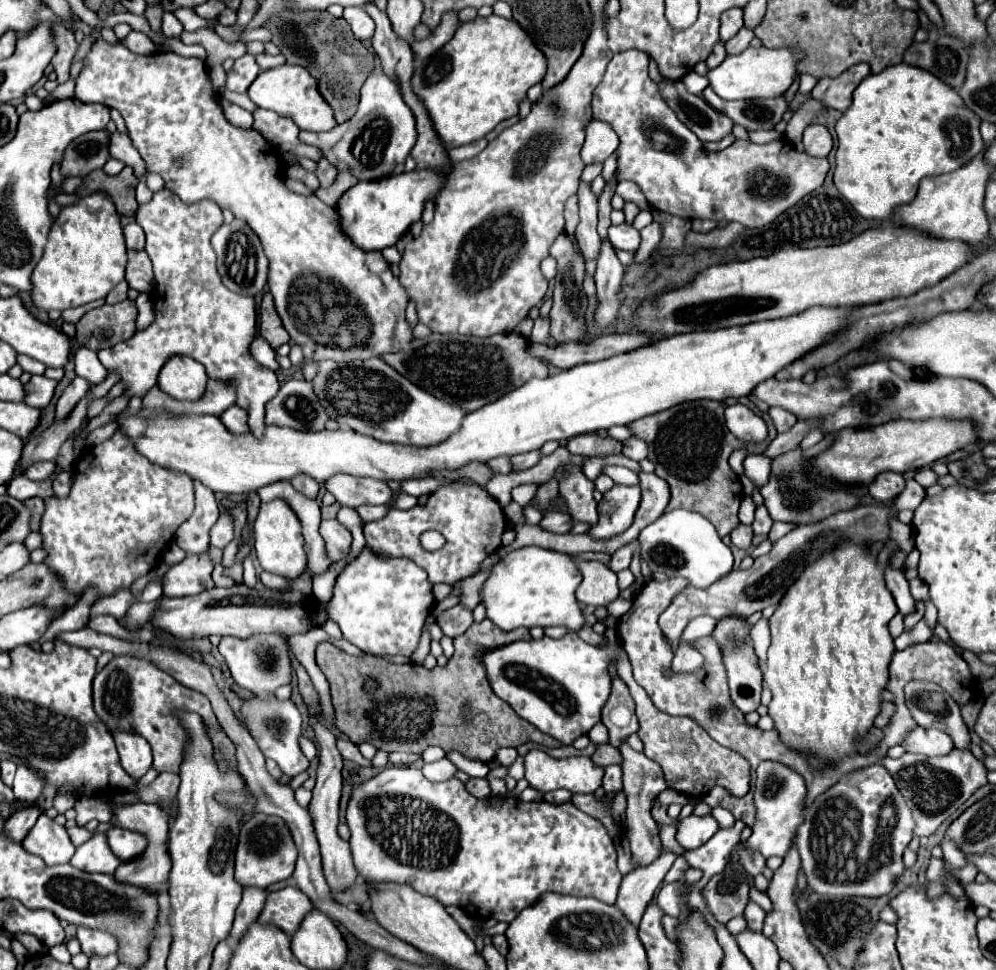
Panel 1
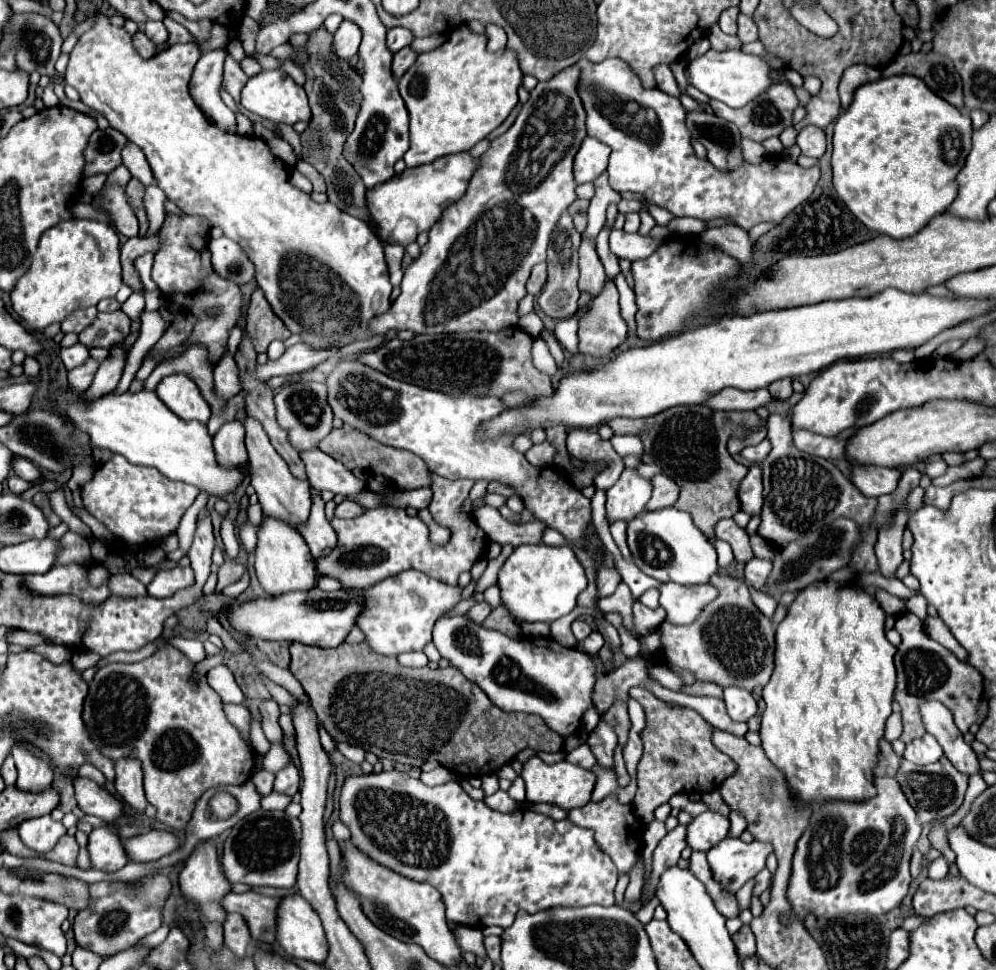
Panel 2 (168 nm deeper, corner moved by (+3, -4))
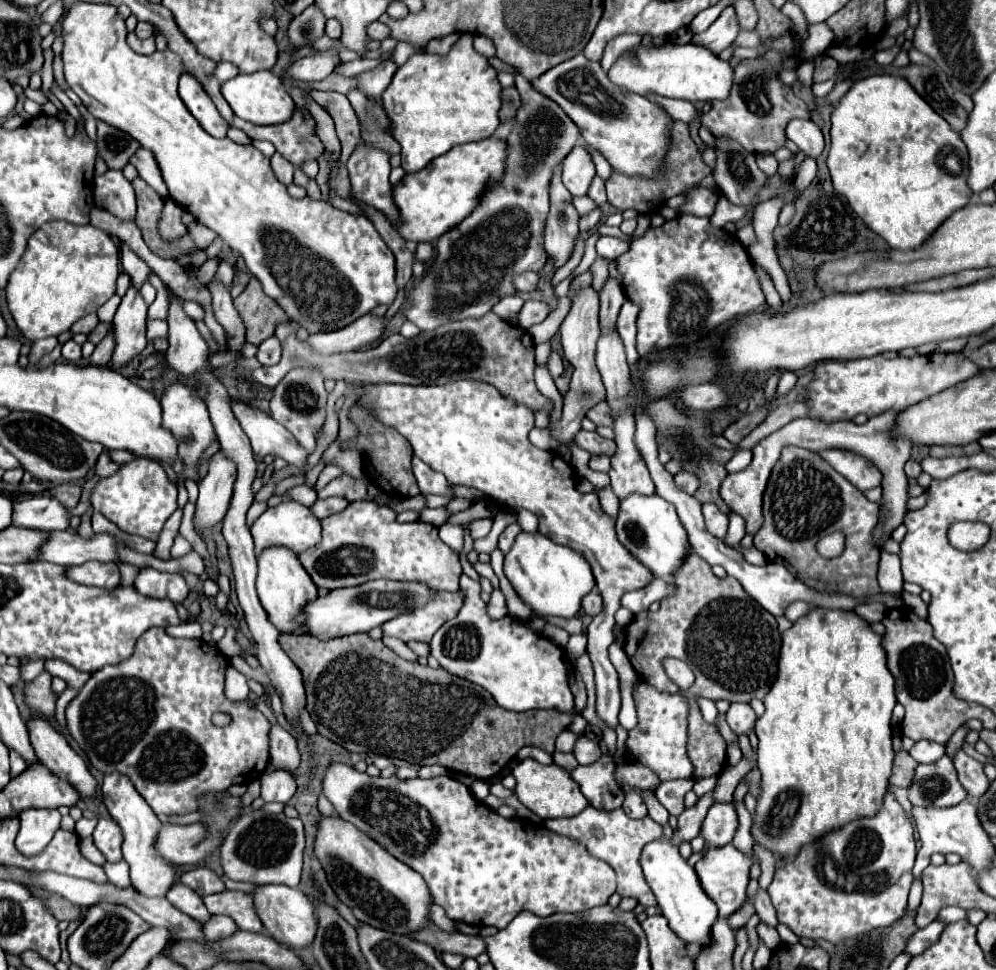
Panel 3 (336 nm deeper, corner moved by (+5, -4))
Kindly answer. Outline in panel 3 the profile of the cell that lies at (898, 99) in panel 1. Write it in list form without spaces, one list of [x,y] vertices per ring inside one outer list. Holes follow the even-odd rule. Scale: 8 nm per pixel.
[[[869,75],[857,79],[841,97],[831,115],[831,149],[827,167],[833,187],[847,199],[863,223],[883,237],[893,249],[919,247],[953,211],[971,203],[967,187],[969,157],[961,135],[909,87],[907,79],[893,75]]]

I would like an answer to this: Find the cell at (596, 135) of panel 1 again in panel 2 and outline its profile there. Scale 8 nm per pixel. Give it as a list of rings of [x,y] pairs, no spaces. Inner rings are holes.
[[[585,137],[583,145],[579,147],[573,163],[573,175],[575,181],[589,183],[595,181],[605,169],[607,169],[607,159],[609,159],[611,149],[605,143],[599,143],[597,139]]]

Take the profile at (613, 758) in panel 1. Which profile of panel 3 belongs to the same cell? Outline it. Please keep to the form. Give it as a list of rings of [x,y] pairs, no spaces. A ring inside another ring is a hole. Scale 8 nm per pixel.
[[[555,751],[555,753],[553,753],[553,761],[555,761],[557,765],[561,765],[561,767],[569,769],[569,771],[573,771],[573,767],[577,767],[577,765],[579,765],[573,753],[559,753],[559,751]]]

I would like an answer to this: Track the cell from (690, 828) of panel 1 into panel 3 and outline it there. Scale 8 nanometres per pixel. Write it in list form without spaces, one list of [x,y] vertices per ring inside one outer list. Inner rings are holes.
[[[715,803],[707,813],[699,835],[709,847],[723,847],[725,843],[731,843],[735,829],[737,813],[733,803]]]

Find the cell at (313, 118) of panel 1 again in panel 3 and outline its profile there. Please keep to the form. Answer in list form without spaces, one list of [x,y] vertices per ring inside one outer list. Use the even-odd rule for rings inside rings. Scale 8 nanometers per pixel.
[[[273,71],[239,73],[237,77],[233,77],[221,85],[221,93],[227,99],[227,103],[231,105],[235,115],[239,115],[245,121],[257,123],[257,125],[283,123],[295,111],[295,103],[291,99],[291,95],[287,93],[281,77],[277,77]]]

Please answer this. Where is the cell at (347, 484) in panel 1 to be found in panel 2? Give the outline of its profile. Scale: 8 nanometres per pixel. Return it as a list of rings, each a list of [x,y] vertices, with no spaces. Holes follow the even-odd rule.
[[[319,449],[301,451],[299,457],[305,463],[305,473],[311,487],[317,491],[327,489],[335,495],[355,495],[365,489],[365,483],[361,483],[347,467],[343,467],[343,463]]]

